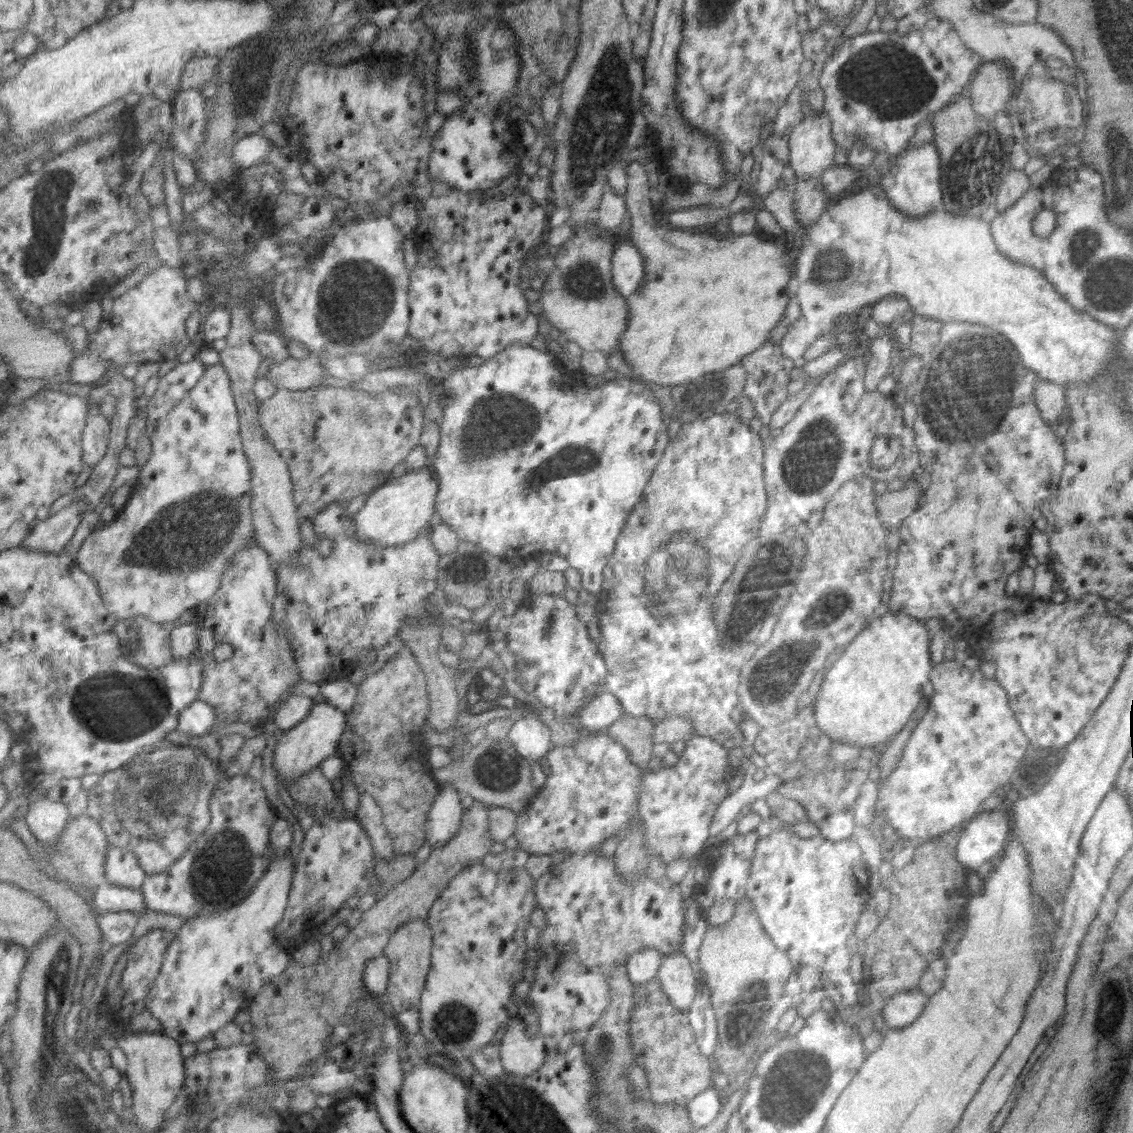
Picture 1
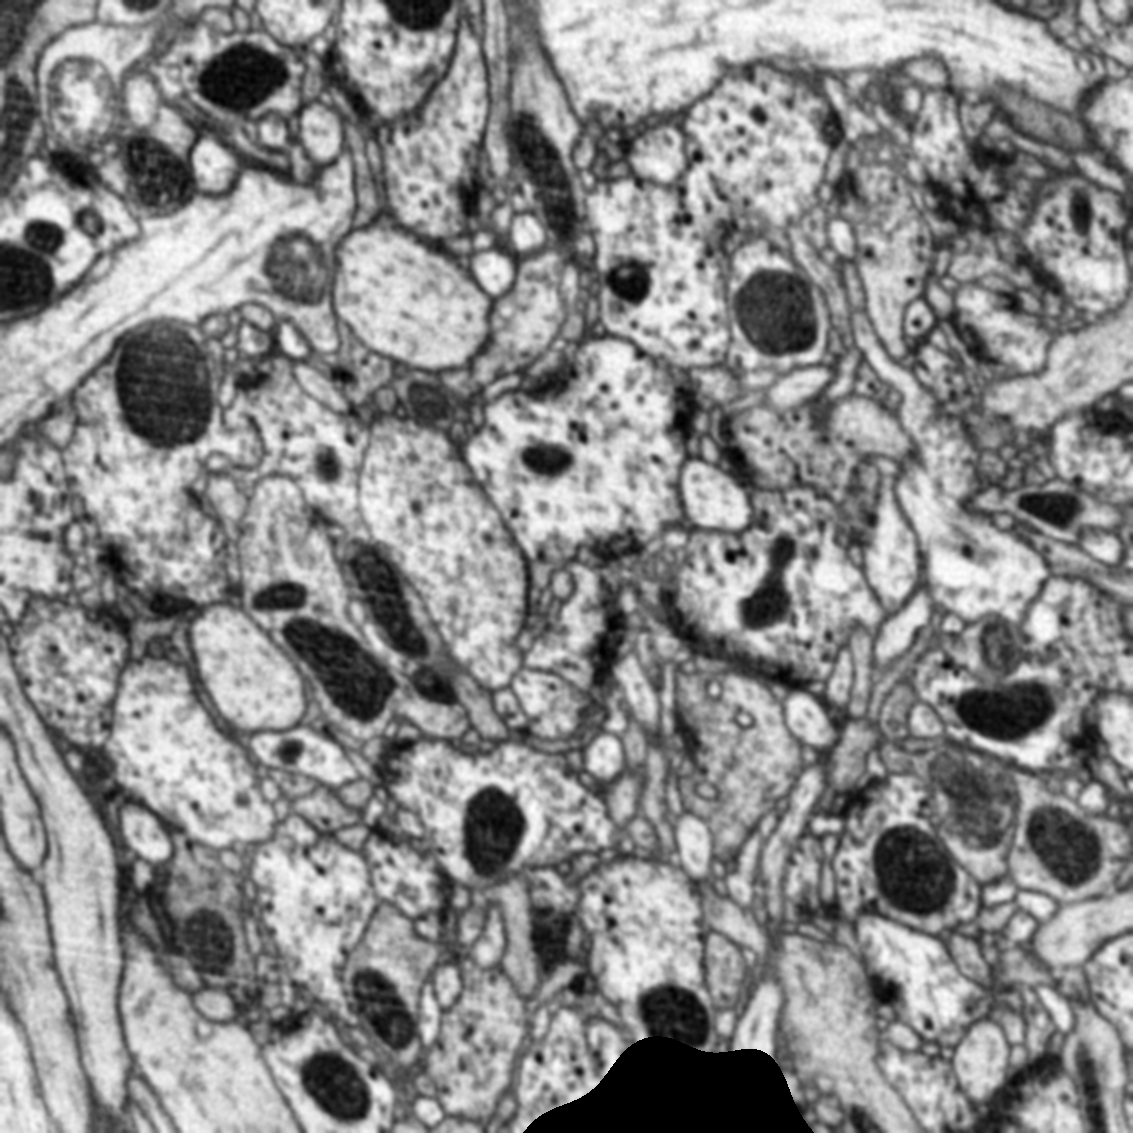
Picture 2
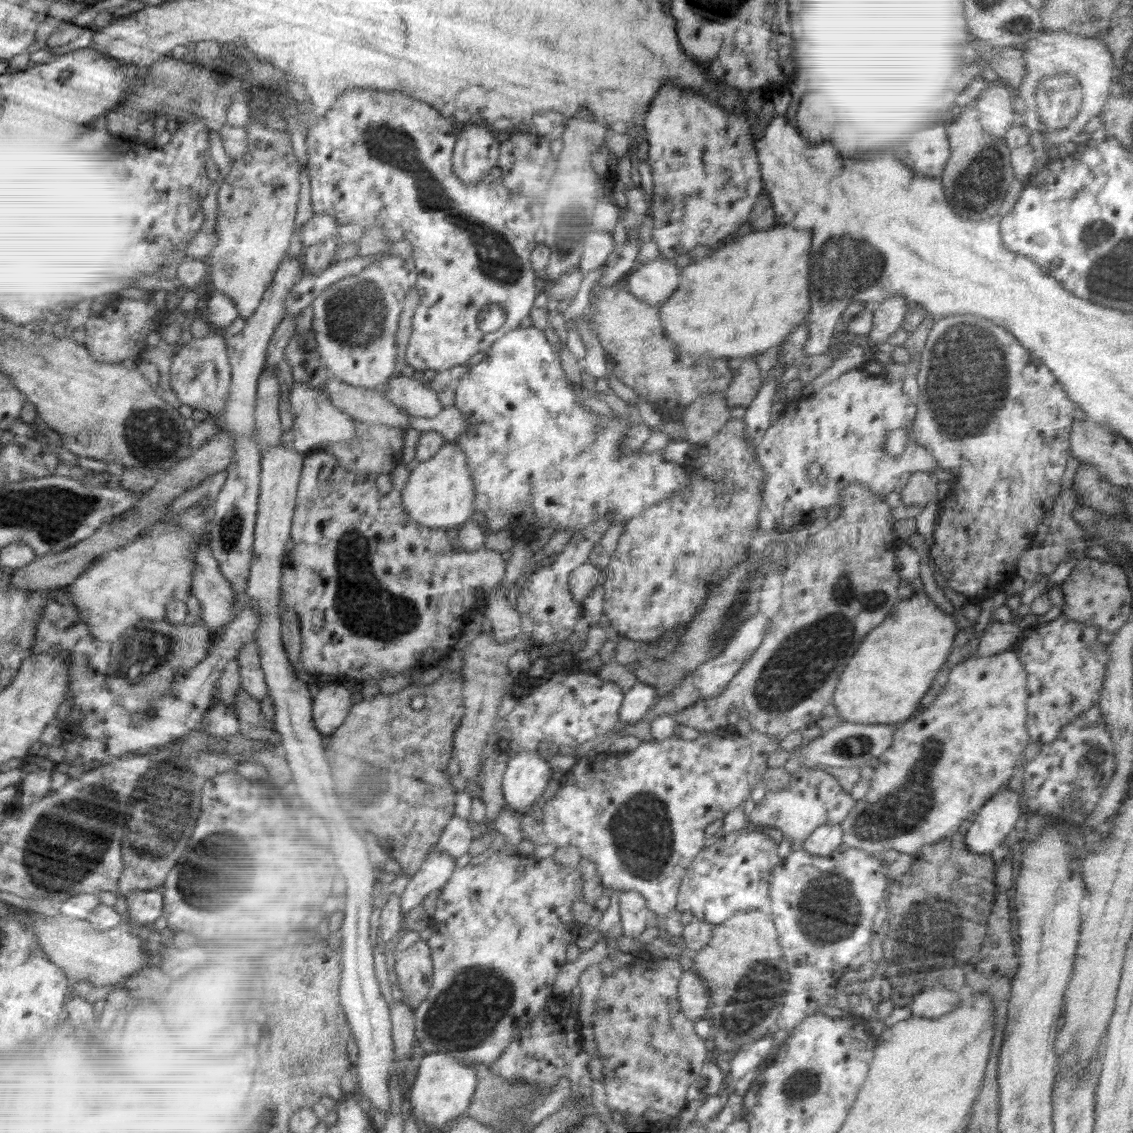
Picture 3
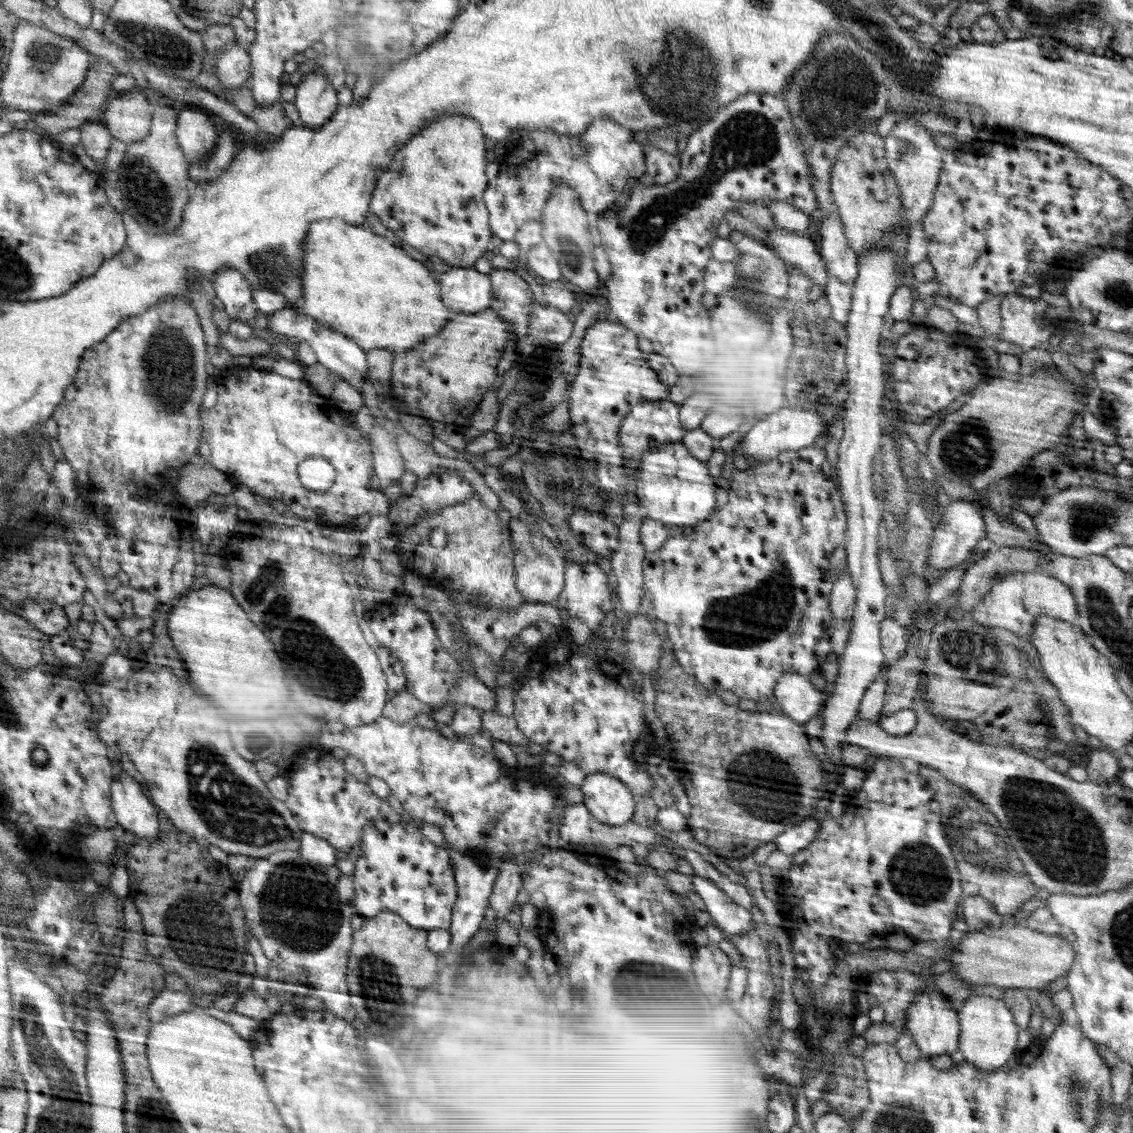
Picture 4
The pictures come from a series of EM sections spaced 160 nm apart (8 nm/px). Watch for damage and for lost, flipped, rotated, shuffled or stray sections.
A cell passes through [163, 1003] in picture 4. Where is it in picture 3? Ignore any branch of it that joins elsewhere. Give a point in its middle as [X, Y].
[929, 1003]

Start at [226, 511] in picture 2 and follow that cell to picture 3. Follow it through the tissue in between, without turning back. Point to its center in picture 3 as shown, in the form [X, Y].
[922, 489]

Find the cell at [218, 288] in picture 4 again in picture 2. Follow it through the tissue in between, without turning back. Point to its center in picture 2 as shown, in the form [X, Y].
[253, 343]

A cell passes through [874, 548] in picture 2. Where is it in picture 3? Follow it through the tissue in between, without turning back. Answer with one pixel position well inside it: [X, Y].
[234, 509]

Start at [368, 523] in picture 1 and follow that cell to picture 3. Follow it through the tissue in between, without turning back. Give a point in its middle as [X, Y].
[439, 494]

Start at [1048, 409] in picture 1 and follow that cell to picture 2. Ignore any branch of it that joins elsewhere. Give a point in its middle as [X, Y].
[59, 428]

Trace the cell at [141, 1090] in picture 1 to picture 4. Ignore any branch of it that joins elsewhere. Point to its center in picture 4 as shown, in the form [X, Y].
[989, 1035]

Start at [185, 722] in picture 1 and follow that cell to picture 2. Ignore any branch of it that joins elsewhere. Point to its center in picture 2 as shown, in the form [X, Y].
[923, 722]

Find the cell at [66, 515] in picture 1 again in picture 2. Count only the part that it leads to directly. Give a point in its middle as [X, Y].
[1103, 545]

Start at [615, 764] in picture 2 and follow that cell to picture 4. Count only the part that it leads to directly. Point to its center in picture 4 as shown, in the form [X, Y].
[605, 796]

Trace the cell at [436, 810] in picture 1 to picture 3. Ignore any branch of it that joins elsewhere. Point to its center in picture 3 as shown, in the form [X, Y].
[436, 871]

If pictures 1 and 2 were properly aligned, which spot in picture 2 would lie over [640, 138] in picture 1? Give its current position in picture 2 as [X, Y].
[492, 138]

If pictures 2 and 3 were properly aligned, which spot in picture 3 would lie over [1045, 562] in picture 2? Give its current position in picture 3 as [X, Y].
[87, 562]

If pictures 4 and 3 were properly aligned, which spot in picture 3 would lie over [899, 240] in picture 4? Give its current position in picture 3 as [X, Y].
[233, 240]

